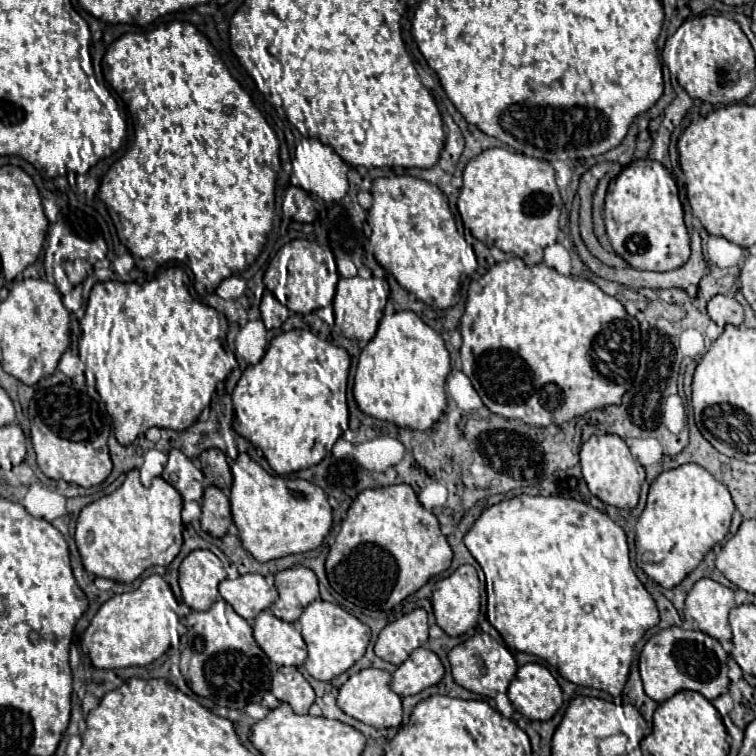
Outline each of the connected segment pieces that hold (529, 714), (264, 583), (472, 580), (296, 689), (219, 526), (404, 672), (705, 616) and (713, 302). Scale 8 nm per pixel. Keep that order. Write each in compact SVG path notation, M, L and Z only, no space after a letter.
M525 664L517 670L509 692L513 708L529 720L549 720L563 702L563 692L551 672L541 664Z
M245 574L235 580L223 580L219 584L219 594L241 618L251 620L279 597L274 584L268 581L261 574Z
M462 565L457 568L451 576L439 580L433 584L433 614L437 624L449 634L449 636L461 636L467 630L478 626L481 606L481 584L477 575L477 570L469 565Z
M283 666L271 680L271 692L277 700L287 702L295 714L307 714L315 692L295 666Z
M207 486L203 500L201 500L201 508L203 508L201 528L215 538L225 536L229 526L233 524L231 510L229 510L229 498L225 496L225 492L219 490L217 486Z
M417 648L395 670L391 690L399 696L413 696L429 686L435 686L443 678L443 674L445 668L439 658L427 648Z
M701 578L685 600L685 616L701 632L723 642L731 640L731 628L727 616L733 606L735 600L731 588L711 578Z
M715 296L707 304L707 312L709 312L711 320L721 328L727 324L739 326L743 322L743 306L735 298Z

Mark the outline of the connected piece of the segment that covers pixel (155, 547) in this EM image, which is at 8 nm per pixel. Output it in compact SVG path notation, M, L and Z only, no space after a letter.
M137 470L127 472L127 478L121 488L117 488L113 494L103 496L103 498L91 502L89 506L85 506L77 518L75 542L77 542L85 570L93 576L131 584L149 566L167 566L179 554L181 544L183 544L181 508L183 508L181 494L163 478L155 478L153 484L149 488L145 488L145 486L141 486L141 482L137 478Z

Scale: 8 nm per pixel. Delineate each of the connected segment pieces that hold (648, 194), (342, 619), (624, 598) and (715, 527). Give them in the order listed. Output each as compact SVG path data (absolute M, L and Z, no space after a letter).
M639 158L621 170L609 184L603 218L615 254L625 258L633 268L667 272L681 268L691 254L677 184L657 160Z
M315 600L311 602L305 610L303 616L299 618L299 632L307 644L307 660L305 668L309 676L321 682L329 682L335 676L347 672L357 660L363 658L367 644L371 640L371 630L363 622L359 622L355 616L345 612L341 606L325 602L325 600Z
M523 494L519 498L501 500L501 502L493 504L491 508L483 510L483 514L475 520L473 528L465 534L465 546L469 548L469 552L473 554L473 558L479 562L479 566L485 573L488 621L497 628L497 632L501 634L501 638L505 640L505 644L509 648L543 658L547 664L557 668L557 672L565 680L569 680L577 686L597 688L597 690L609 692L613 698L621 696L623 686L629 676L629 666L633 660L635 644L643 638L643 634L649 628L653 628L659 622L659 612L657 612L657 606L655 606L651 594L645 590L645 586L639 582L639 578L635 576L635 572L631 568L627 538L625 538L625 532L621 526L617 526L607 514L595 510L593 506L589 506L585 502L577 502L577 500L561 498L561 496L525 496Z
M691 462L661 472L649 486L647 506L635 524L639 568L663 588L679 586L699 566L703 556L727 536L733 508L725 484L715 480L705 468Z

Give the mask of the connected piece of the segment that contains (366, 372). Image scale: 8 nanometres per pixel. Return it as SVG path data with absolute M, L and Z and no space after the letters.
M405 310L405 312L395 312L395 314L385 314L381 318L381 324L377 328L377 334L373 340L361 350L357 372L355 372L355 386L353 386L353 396L361 412L393 422L401 428L411 428L411 430L429 430L443 410L447 408L447 396L445 396L445 378L451 371L450 354L445 348L445 342L441 334L437 334L431 326L427 326L415 312Z

